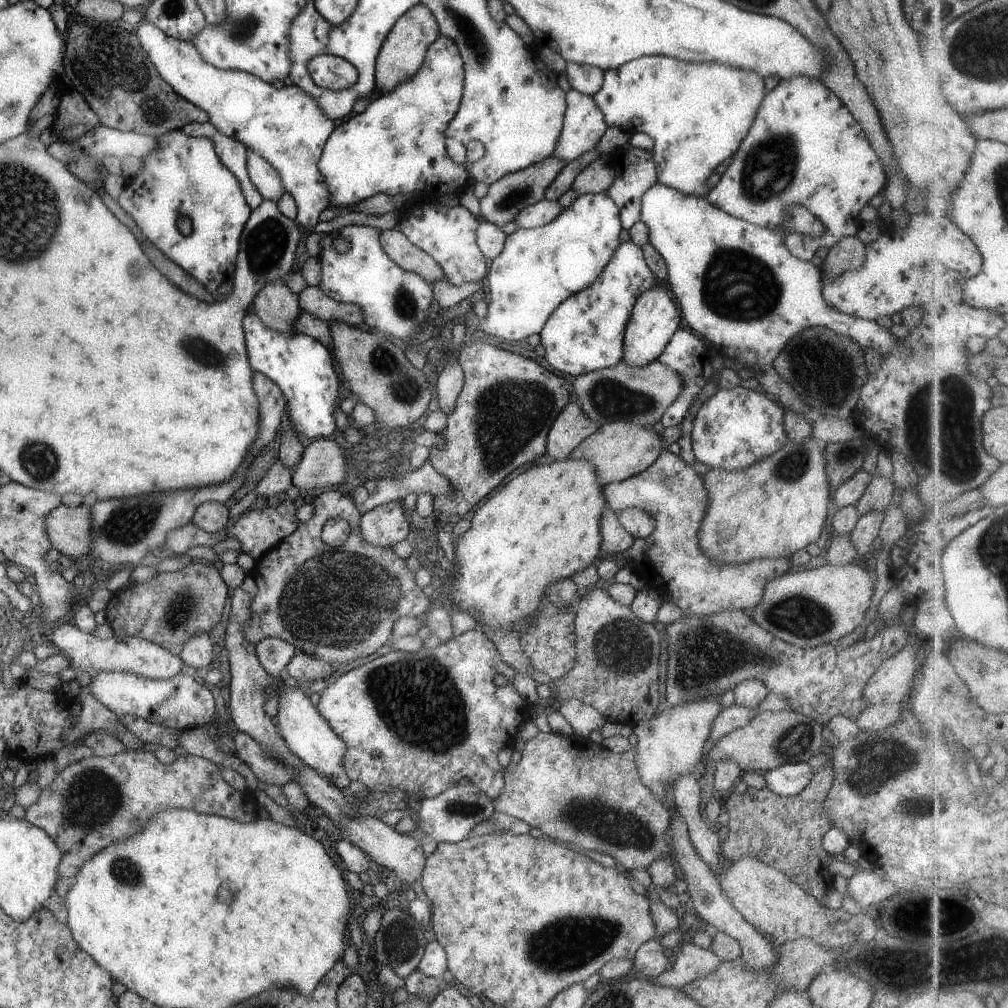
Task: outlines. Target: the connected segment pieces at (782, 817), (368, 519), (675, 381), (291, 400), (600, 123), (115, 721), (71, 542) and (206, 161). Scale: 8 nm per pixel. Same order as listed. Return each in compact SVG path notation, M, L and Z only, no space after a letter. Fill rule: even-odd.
M828 762L824 767L822 767L820 770L816 770L814 772L814 776L812 776L812 780L810 780L810 784L802 790L798 795L790 796L790 797L782 797L774 794L774 792L770 792L768 788L751 788L748 787L746 791L743 794L739 794L736 791L733 791L731 794L728 794L726 798L723 799L724 801L724 809L728 811L728 814L730 815L730 822L728 823L728 836L726 838L721 839L720 844L720 852L721 855L724 856L726 859L730 860L736 860L736 858L742 858L742 856L756 856L760 862L764 862L764 864L768 864L768 866L773 866L773 868L776 868L777 870L780 870L781 872L784 872L790 880L794 880L796 884L800 884L804 886L805 890L818 900L818 904L821 904L822 906L826 906L826 895L827 892L832 888L834 876L830 874L830 864L832 860L834 860L834 854L830 854L826 848L822 845L822 838L826 835L826 832L830 830L833 827L834 822L830 819L830 816L828 814L825 814L826 812L826 798L828 797L830 788L832 788L832 784L834 782L834 770L832 769L832 766L830 762Z
M402 500L382 504L361 516L360 532L371 544L393 548L409 531Z
M622 360L610 368L578 376L571 392L586 418L594 424L627 421L638 426L652 427L661 422L666 408L680 396L680 388L680 376L676 372L670 372L670 368L666 368L664 364L655 361L646 366L632 366Z
M249 312L243 319L246 348L248 354L249 367L253 371L262 372L268 376L284 394L285 402L290 406L290 426L298 434L304 434L308 438L329 439L338 433L336 426L336 400L346 393L344 384L339 376L334 372L334 363L331 352L318 340L306 334L282 334L274 332L272 328L266 328L260 318L254 312Z
M575 89L570 90L565 96L567 108L562 132L558 136L551 157L570 162L597 147L609 127L593 96L586 96Z
M90 686L82 687L77 697L82 711L78 722L70 732L66 732L66 742L72 744L88 732L106 731L115 735L125 746L126 749L137 750L145 748L142 741L136 737L134 732L128 730L119 717L108 710L100 701L90 694Z
M89 501L77 507L58 504L44 516L44 528L50 540L50 548L67 557L86 558L92 546Z
M180 129L166 132L156 140L158 144L144 158L144 168L138 172L138 176L126 179L125 188L118 196L118 204L136 221L142 235L166 258L215 291L234 275L240 238L252 211L242 196L238 180L220 162L210 140L186 136ZM180 216L189 216L192 221L193 231L189 236L183 236L178 230Z

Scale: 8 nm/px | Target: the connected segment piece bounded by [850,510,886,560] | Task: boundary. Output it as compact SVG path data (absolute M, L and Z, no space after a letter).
M874 510L860 517L856 527L850 532L850 540L858 550L859 560L871 555L874 551L873 542L878 535L886 514L882 510Z

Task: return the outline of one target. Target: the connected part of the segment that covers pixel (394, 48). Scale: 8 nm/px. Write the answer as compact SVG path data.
M424 4L415 5L404 16L398 18L376 58L376 90L386 94L391 89L396 90L400 84L408 82L414 74L418 74L430 44L440 34L438 22Z

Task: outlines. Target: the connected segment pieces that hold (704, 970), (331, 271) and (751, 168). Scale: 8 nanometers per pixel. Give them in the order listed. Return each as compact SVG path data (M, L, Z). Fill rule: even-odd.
M683 942L675 952L675 961L663 974L654 979L656 986L674 986L684 988L686 984L716 972L724 960L712 950L700 948L691 942Z
M345 226L338 230L350 248L340 254L332 246L332 237L325 236L319 241L317 259L321 265L322 277L318 284L320 290L335 302L356 304L362 310L362 324L386 334L392 334L400 340L412 338L418 330L429 327L426 320L432 302L434 290L426 278L416 272L409 272L395 264L382 248L378 240L380 231L372 226Z
M800 74L790 76L788 80L780 79L778 85L766 94L750 131L742 140L740 148L728 159L728 170L721 176L720 182L710 190L707 195L708 202L730 216L771 230L776 230L786 220L787 209L792 204L806 206L816 218L822 220L826 232L822 236L806 236L792 232L784 236L786 249L794 258L804 262L811 262L816 251L822 246L834 248L843 237L856 236L863 223L860 220L862 208L868 205L876 194L880 194L886 185L886 174L882 172L876 152L870 146L860 124L844 108L840 98L822 81Z

